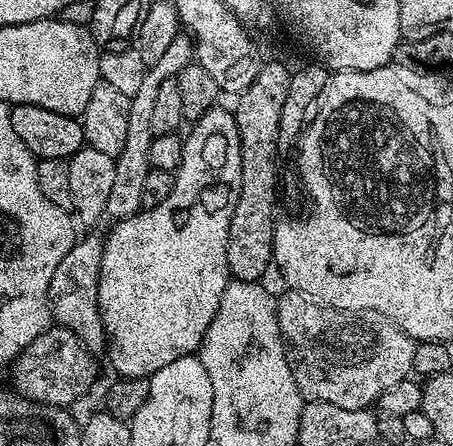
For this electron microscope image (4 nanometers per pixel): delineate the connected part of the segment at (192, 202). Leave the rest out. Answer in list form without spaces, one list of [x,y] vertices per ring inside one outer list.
[[[220,109],[207,110],[201,118],[191,123],[189,130],[192,131],[186,134],[186,149],[180,161],[180,167],[174,171],[176,179],[170,196],[166,196],[166,200],[162,200],[162,204],[158,204],[154,208],[141,209],[139,214],[119,219],[113,225],[116,227],[104,238],[104,251],[102,252],[100,279],[98,280],[98,304],[100,305],[104,331],[108,337],[106,358],[112,361],[113,368],[117,370],[115,373],[119,377],[149,379],[160,368],[173,363],[179,357],[195,355],[204,344],[204,337],[210,328],[210,320],[214,320],[222,292],[228,287],[230,275],[226,260],[226,244],[230,236],[230,220],[234,216],[234,208],[238,204],[238,192],[242,184],[242,152],[240,151],[240,137],[238,136],[235,113],[231,109]]]

